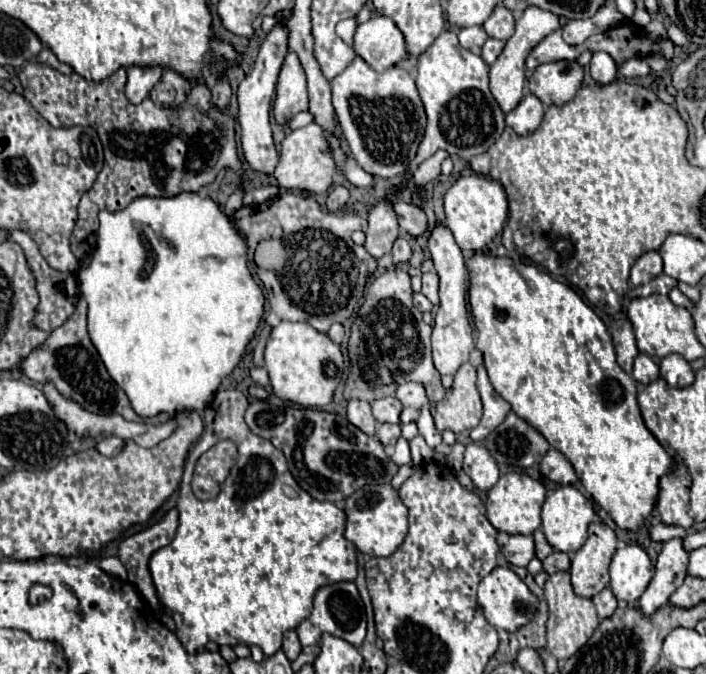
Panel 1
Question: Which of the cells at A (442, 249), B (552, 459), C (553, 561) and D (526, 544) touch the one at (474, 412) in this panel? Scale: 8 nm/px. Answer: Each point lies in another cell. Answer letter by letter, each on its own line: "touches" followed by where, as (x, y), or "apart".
A: touches (459, 367)
B: apart
C: apart
D: apart

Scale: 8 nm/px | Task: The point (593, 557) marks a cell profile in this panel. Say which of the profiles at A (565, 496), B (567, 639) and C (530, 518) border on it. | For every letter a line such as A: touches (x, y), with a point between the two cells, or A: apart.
A: touches (586, 539)
B: touches (573, 590)
C: apart

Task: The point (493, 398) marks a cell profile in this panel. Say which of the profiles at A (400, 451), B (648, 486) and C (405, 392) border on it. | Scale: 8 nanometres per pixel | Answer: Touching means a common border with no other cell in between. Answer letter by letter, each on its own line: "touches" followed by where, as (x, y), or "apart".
A: apart
B: touches (495, 389)
C: apart

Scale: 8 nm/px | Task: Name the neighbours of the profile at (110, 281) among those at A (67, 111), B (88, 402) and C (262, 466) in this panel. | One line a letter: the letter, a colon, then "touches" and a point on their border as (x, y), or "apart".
A: touches (125, 207)
B: touches (105, 365)
C: touches (213, 399)

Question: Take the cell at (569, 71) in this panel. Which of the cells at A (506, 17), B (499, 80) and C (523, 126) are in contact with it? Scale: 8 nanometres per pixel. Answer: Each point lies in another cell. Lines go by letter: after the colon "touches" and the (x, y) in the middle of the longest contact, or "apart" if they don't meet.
A: apart
B: touches (525, 83)
C: touches (537, 97)

